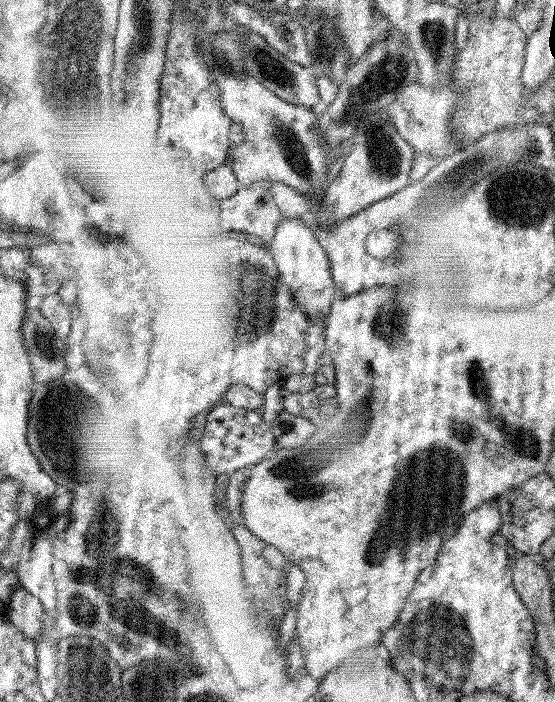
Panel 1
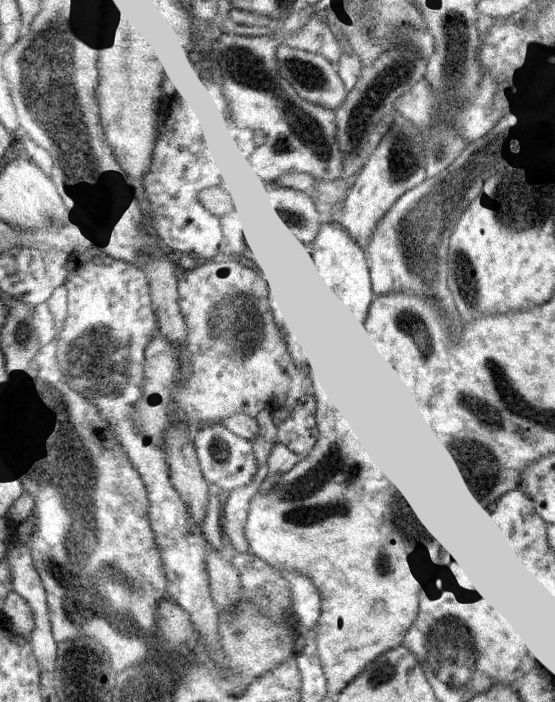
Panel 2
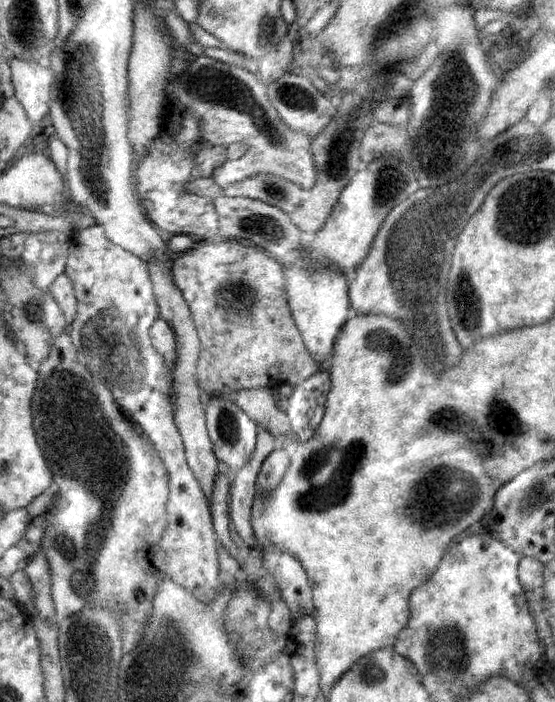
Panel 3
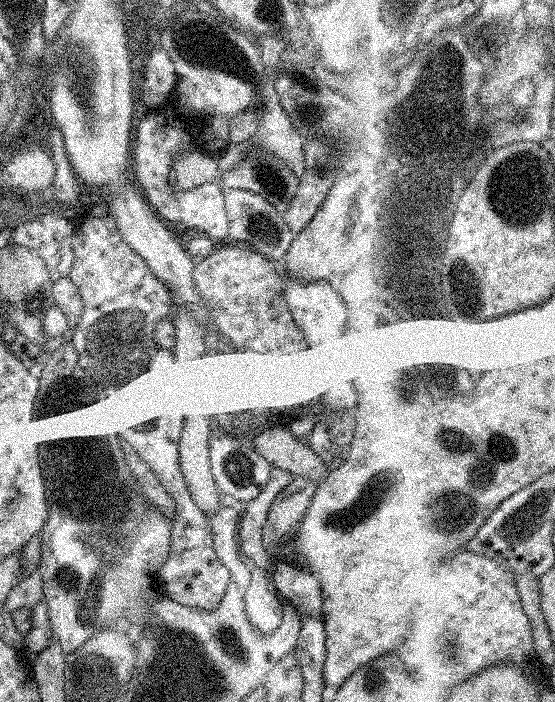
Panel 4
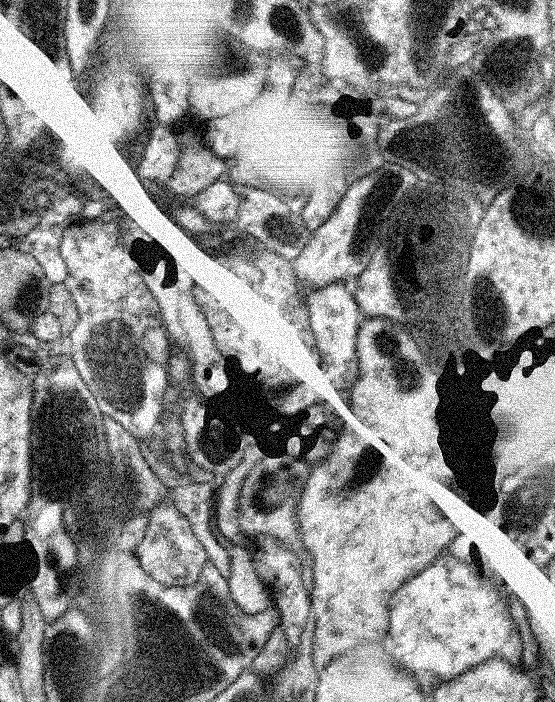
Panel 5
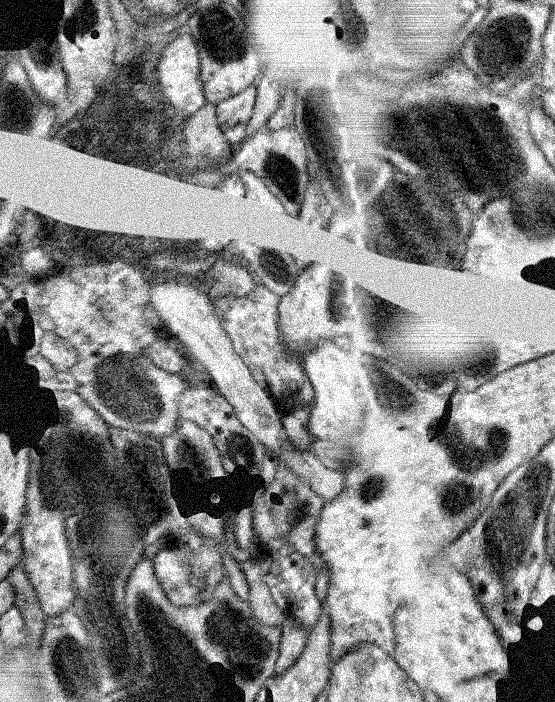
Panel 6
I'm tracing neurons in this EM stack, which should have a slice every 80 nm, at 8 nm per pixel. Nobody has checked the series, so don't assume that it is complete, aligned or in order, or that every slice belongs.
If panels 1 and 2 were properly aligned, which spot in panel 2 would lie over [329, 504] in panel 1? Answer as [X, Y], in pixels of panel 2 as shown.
[325, 528]

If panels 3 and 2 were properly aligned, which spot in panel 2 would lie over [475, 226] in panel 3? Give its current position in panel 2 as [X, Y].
[475, 217]

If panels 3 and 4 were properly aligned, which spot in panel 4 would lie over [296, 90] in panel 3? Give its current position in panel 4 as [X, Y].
[297, 71]

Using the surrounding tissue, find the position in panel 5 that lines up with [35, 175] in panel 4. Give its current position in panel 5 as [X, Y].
[26, 195]

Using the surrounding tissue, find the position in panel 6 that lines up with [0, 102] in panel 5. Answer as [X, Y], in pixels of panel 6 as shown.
[22, 76]

